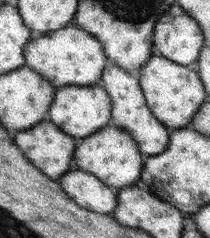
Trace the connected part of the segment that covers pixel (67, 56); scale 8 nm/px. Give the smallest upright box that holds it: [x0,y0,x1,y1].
[24,21,109,89]

